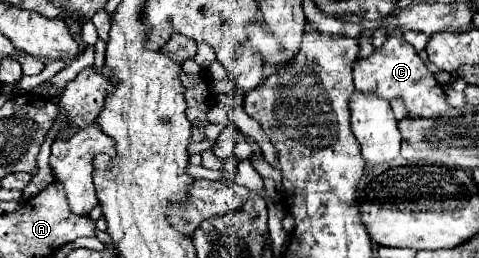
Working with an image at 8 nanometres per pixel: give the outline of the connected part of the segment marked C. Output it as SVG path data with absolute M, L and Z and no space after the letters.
M400 36L386 38L384 46L380 50L374 50L374 54L370 58L358 60L358 64L354 66L354 86L356 86L356 90L360 90L364 94L374 92L380 98L386 98L388 102L400 98L406 104L406 110L410 116L430 118L430 116L440 116L440 114L444 114L444 110L450 108L442 86L436 82L432 72L424 66L424 62L416 54L414 46L408 44Z

